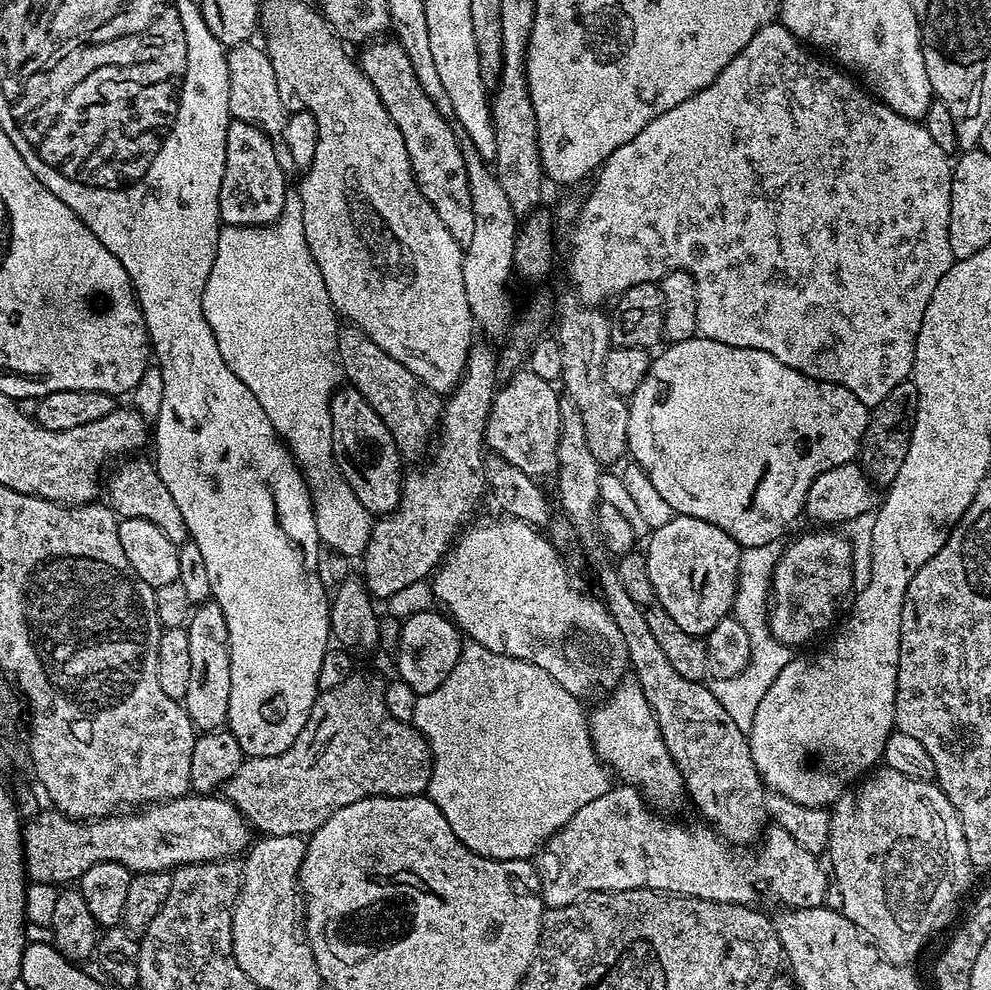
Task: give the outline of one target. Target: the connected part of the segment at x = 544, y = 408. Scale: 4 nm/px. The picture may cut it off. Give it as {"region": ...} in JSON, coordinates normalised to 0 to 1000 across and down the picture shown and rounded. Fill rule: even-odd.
{"region":[[[521,374],[513,385],[502,391],[496,401],[496,413],[492,416],[492,429],[488,431],[491,452],[506,461],[515,471],[523,471],[527,479],[538,483],[556,482],[563,467],[563,442],[565,441],[566,397],[560,396],[558,385],[543,382],[532,374]]]}

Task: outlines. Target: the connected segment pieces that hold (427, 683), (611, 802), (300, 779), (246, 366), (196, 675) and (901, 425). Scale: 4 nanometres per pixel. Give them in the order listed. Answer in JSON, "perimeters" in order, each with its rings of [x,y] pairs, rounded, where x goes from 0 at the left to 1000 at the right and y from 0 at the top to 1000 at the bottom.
{"perimeters":[[[[440,616],[420,618],[411,623],[405,632],[404,651],[398,660],[401,679],[399,682],[414,693],[421,703],[434,701],[434,697],[442,697],[442,693],[450,689],[450,681],[458,677],[465,654],[466,639],[451,621]]],[[[629,790],[615,794],[607,806],[591,810],[591,814],[587,814],[587,818],[583,818],[583,822],[579,822],[579,826],[575,826],[571,834],[564,836],[540,866],[541,882],[545,888],[545,906],[549,908],[550,914],[555,917],[571,915],[584,905],[596,901],[655,897],[661,901],[674,901],[677,905],[699,905],[726,913],[759,915],[764,912],[763,893],[772,893],[795,919],[826,917],[835,910],[831,908],[836,901],[838,905],[838,885],[828,866],[805,855],[805,851],[801,851],[801,846],[797,846],[793,838],[776,835],[770,841],[769,852],[762,858],[762,865],[759,859],[744,859],[713,834],[693,836],[678,827],[682,826],[671,827],[669,823],[659,819],[654,809],[647,804],[645,796]]],[[[356,681],[345,689],[345,693],[323,699],[309,733],[305,733],[305,741],[297,745],[295,753],[285,758],[285,762],[246,767],[227,790],[225,803],[259,841],[305,845],[321,838],[321,834],[325,834],[325,830],[329,830],[337,818],[345,818],[345,814],[353,814],[353,810],[361,810],[370,804],[429,803],[436,781],[436,760],[432,756],[432,747],[415,730],[395,723],[387,707],[387,698],[386,690]]],[[[302,200],[288,201],[285,216],[274,226],[251,230],[240,226],[223,229],[220,236],[220,253],[216,257],[216,269],[212,273],[212,281],[208,281],[208,293],[204,297],[204,313],[208,317],[208,325],[212,325],[212,333],[216,333],[216,345],[220,345],[220,354],[224,354],[224,362],[228,366],[228,370],[232,370],[232,374],[236,374],[236,378],[240,382],[244,382],[244,386],[248,386],[248,390],[252,390],[252,398],[256,398],[256,402],[260,402],[264,414],[268,414],[268,422],[272,422],[276,434],[283,439],[284,444],[290,447],[291,456],[295,458],[299,464],[299,470],[306,477],[307,485],[311,488],[311,498],[315,500],[315,514],[324,551],[336,554],[337,557],[343,557],[354,564],[362,563],[366,559],[367,553],[373,547],[377,521],[376,518],[369,515],[369,511],[365,511],[365,507],[361,507],[361,499],[357,499],[357,495],[353,495],[353,491],[347,486],[347,480],[343,478],[343,472],[339,470],[339,464],[335,458],[335,400],[345,388],[345,373],[339,359],[341,316],[339,310],[333,305],[329,285],[325,285],[325,277],[321,273],[313,255],[313,248],[309,244],[309,232],[305,224],[305,204]]],[[[217,608],[197,611],[188,633],[192,644],[192,693],[184,710],[198,736],[217,739],[229,732],[232,717],[232,657],[224,612]]],[[[920,383],[911,384],[890,406],[886,406],[876,417],[874,434],[868,443],[866,468],[875,481],[885,491],[895,491],[902,487],[910,467],[914,464],[914,455],[918,455],[918,442],[926,414],[926,390]]]]}

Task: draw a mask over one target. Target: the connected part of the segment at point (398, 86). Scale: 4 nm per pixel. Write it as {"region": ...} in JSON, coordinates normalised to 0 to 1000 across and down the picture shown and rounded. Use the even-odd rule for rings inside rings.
{"region":[[[383,38],[372,43],[367,51],[368,53],[361,57],[362,67],[377,87],[381,99],[385,99],[385,107],[390,107],[394,119],[398,119],[398,127],[402,127],[402,131],[406,135],[406,143],[410,143],[410,156],[414,160],[414,168],[422,192],[426,192],[430,204],[434,204],[434,208],[438,208],[442,220],[446,220],[446,228],[450,228],[450,232],[454,232],[458,244],[471,248],[478,240],[478,204],[474,204],[474,188],[470,180],[470,168],[466,160],[461,130],[454,124],[453,118],[445,115],[438,107],[438,103],[430,95],[430,91],[426,91],[426,86],[422,83],[422,75],[418,73],[418,67],[414,65],[414,59],[410,57],[410,51],[406,51],[403,40]]]}

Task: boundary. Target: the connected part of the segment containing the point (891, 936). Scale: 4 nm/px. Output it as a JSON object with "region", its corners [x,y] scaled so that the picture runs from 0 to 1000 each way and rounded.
{"region":[[[891,775],[873,783],[867,791],[851,800],[845,806],[844,811],[839,813],[836,830],[838,846],[834,858],[834,869],[836,865],[835,872],[838,874],[838,885],[842,890],[843,904],[844,901],[848,904],[847,920],[852,922],[853,927],[875,946],[888,961],[888,965],[893,966],[899,974],[919,975],[921,973],[919,970],[935,956],[936,948],[947,944],[961,928],[963,928],[962,930],[966,928],[965,916],[968,915],[969,908],[976,903],[977,896],[981,893],[983,874],[979,867],[979,859],[975,855],[975,842],[971,842],[971,830],[967,826],[963,814],[959,814],[959,806],[955,806],[955,802],[948,792],[941,789],[918,786],[916,783]]]}

